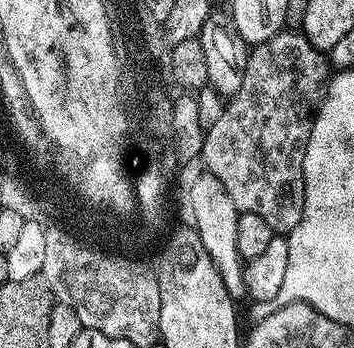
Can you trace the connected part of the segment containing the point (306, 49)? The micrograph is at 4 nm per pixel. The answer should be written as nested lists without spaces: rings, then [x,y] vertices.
[[[282,31],[249,50],[243,83],[235,95],[228,98],[219,119],[208,126],[200,156],[205,159],[208,172],[214,173],[227,195],[242,213],[258,213],[271,223],[275,231],[296,227],[305,202],[303,155],[307,139],[311,137],[313,119],[321,104],[325,86],[331,76],[331,65],[326,54],[315,48],[301,31]]]

